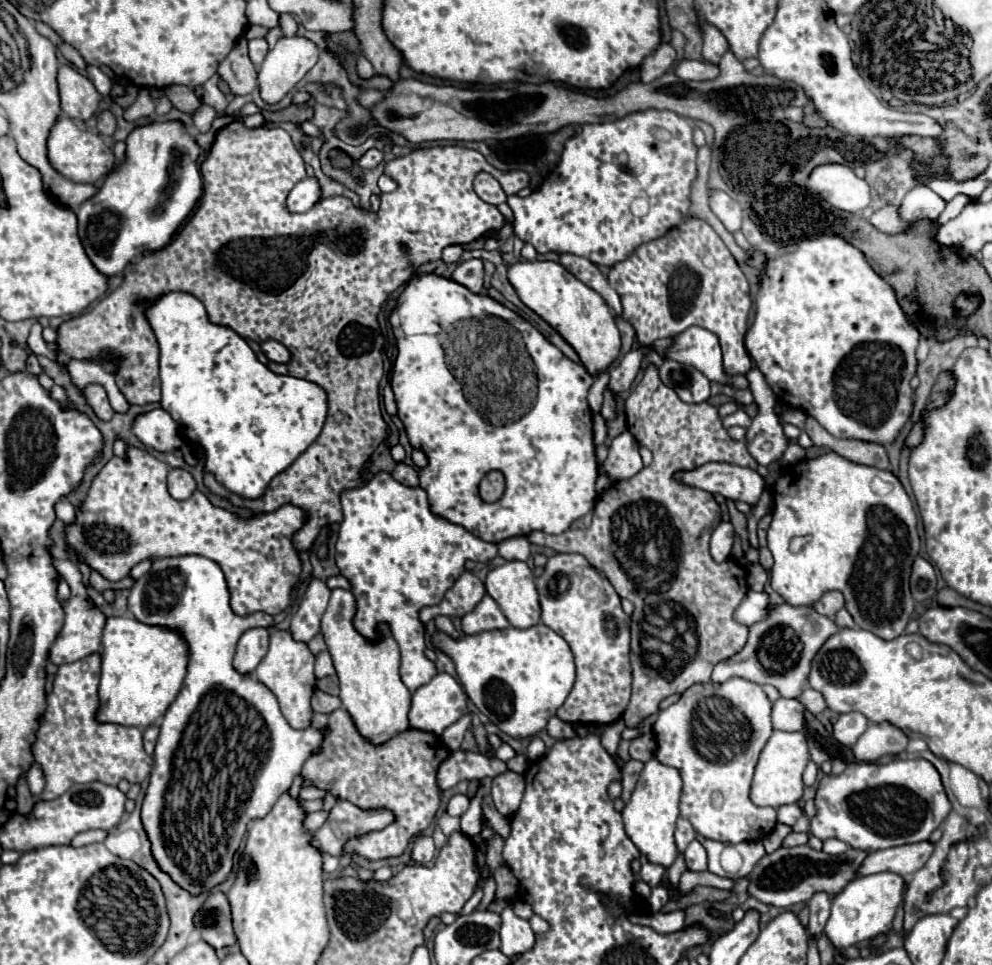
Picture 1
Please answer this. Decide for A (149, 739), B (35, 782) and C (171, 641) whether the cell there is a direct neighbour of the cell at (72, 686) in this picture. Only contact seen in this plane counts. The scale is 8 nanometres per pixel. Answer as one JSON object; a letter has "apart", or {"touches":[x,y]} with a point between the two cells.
{"A":{"touches":[143,745]},"B":{"touches":[44,778]},"C":{"touches":[98,704]}}

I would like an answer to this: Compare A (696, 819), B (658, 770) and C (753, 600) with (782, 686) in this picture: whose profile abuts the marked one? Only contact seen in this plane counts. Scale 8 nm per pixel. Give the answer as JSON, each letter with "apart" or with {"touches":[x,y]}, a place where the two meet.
{"A":{"touches":[739,677]},"B":"apart","C":{"touches":[762,619]}}

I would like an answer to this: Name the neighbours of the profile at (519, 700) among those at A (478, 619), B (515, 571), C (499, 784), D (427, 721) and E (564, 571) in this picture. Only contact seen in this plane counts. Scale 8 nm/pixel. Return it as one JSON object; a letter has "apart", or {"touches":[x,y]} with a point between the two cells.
{"A":{"touches":[485,630]},"B":{"touches":[524,628]},"C":"apart","D":{"touches":[464,691]},"E":{"touches":[573,661]}}

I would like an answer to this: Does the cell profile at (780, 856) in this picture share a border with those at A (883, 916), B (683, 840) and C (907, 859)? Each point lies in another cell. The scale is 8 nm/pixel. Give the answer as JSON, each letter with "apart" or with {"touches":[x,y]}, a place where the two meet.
{"A":{"touches":[847,884]},"B":"apart","C":{"touches":[862,863]}}

